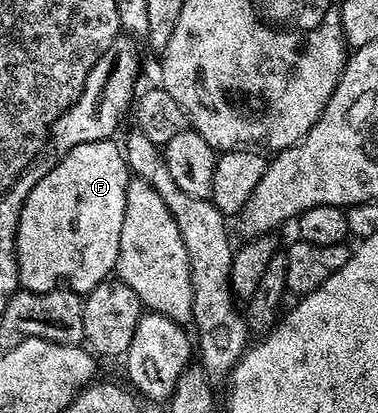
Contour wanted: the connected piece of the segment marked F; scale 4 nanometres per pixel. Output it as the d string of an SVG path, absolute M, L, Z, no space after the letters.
M108 139L75 146L75 150L60 157L35 190L27 194L17 231L17 279L24 291L56 292L67 286L70 292L84 294L114 275L131 173L122 145L113 143L117 142Z

